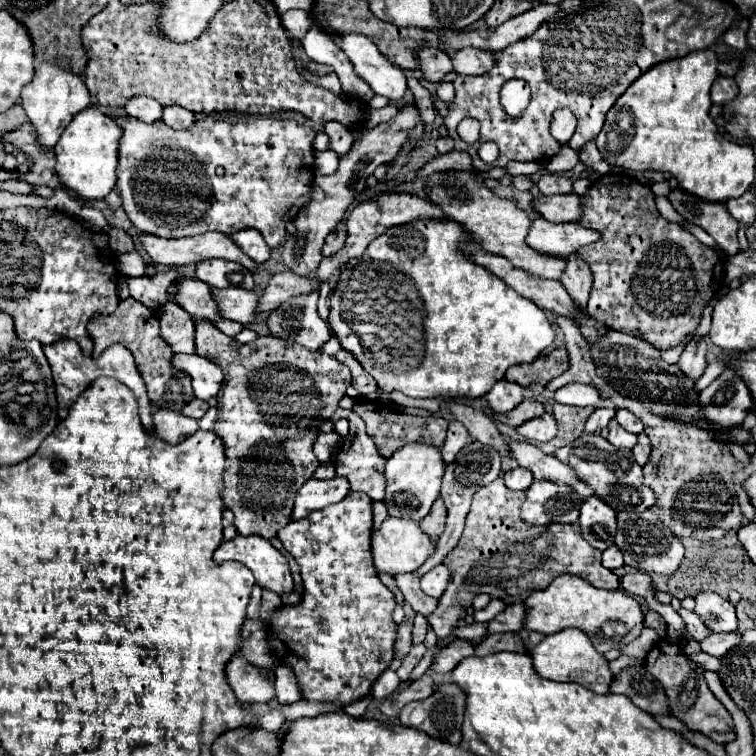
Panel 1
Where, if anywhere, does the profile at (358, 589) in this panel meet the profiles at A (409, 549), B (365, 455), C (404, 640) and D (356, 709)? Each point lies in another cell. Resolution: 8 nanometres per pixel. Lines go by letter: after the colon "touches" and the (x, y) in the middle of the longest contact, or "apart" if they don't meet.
A: touches (372, 555)
B: touches (363, 492)
C: touches (395, 641)
D: touches (356, 701)

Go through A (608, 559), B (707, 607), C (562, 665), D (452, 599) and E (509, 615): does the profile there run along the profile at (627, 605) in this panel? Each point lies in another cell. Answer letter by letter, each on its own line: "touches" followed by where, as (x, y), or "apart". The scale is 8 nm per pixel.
A: apart
B: apart
C: touches (584, 632)
D: touches (576, 576)
E: touches (525, 613)

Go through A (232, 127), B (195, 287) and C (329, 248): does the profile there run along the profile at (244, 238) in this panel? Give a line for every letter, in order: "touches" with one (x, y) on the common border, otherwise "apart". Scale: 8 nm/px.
A: touches (259, 233)
B: apart
C: apart

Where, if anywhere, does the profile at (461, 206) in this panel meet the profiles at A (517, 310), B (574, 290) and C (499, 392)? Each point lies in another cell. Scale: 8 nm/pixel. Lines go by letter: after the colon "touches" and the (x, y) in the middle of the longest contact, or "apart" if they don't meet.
A: touches (461, 225)
B: touches (564, 269)
C: apart

